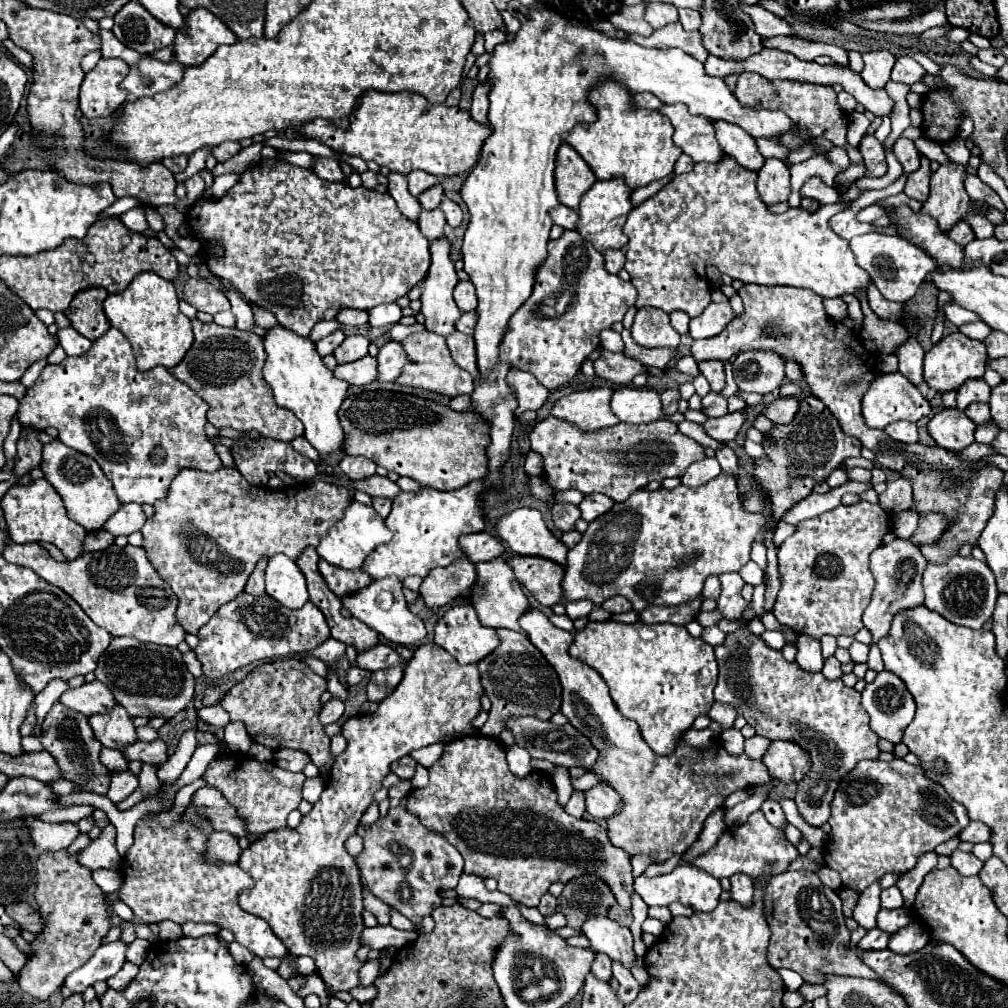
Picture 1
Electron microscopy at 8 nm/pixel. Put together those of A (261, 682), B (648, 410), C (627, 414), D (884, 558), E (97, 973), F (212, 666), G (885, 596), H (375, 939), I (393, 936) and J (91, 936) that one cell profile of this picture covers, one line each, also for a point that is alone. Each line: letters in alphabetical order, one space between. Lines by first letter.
A
B C
D G
E
F
H I
J

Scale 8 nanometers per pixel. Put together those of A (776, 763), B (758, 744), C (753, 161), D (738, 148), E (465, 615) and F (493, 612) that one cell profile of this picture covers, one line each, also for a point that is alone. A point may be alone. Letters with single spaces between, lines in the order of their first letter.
A
B
C D
E
F

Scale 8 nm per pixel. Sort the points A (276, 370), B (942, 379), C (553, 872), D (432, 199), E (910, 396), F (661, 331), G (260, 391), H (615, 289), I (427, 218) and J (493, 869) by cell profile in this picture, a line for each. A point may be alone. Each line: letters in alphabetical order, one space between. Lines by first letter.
A
B
C J
D
E
F
G
H
I

